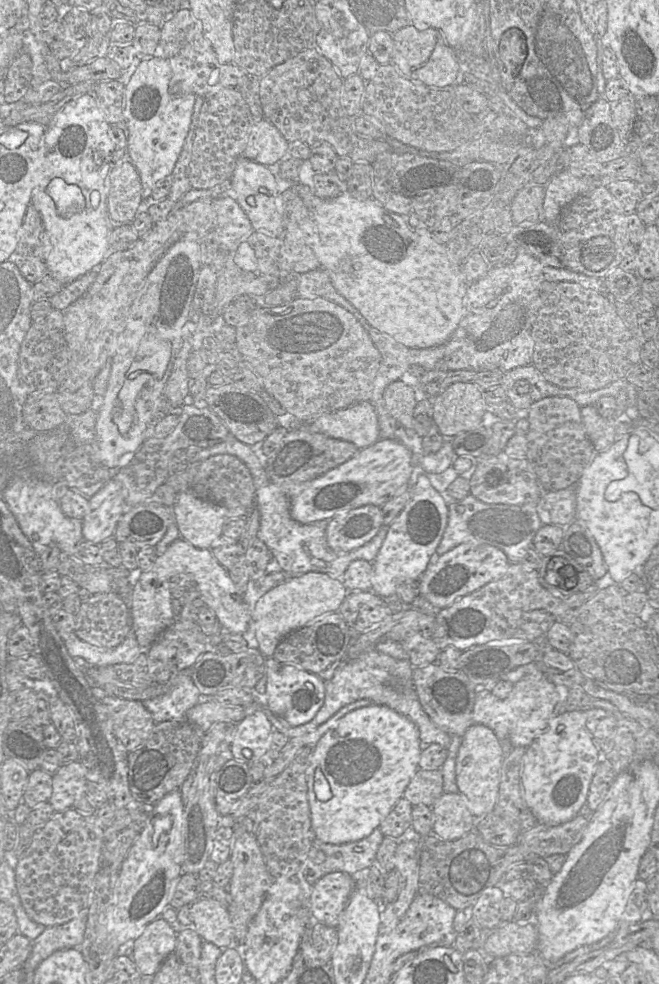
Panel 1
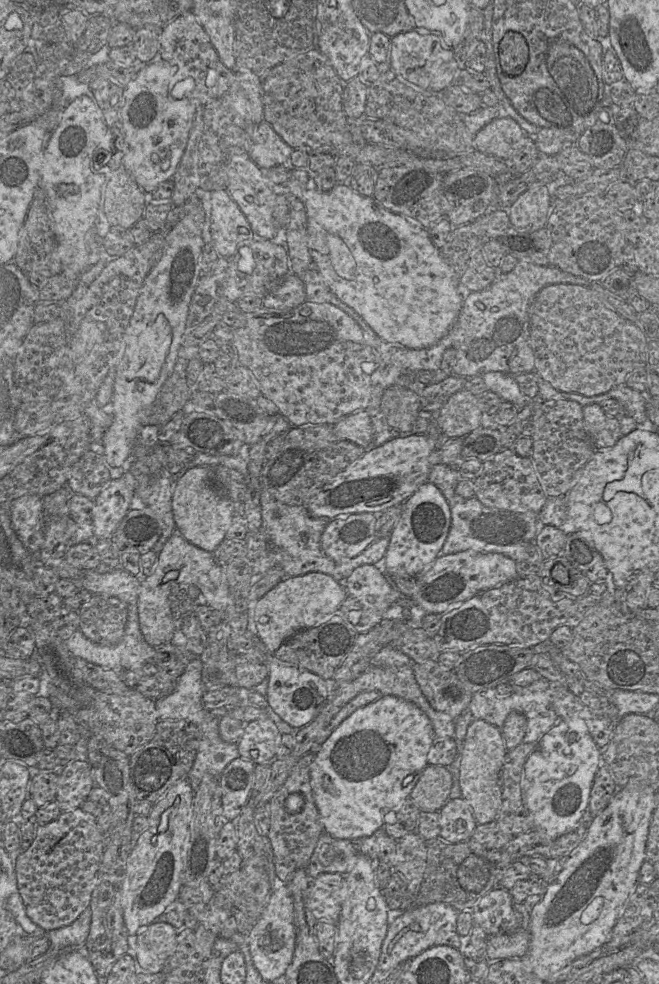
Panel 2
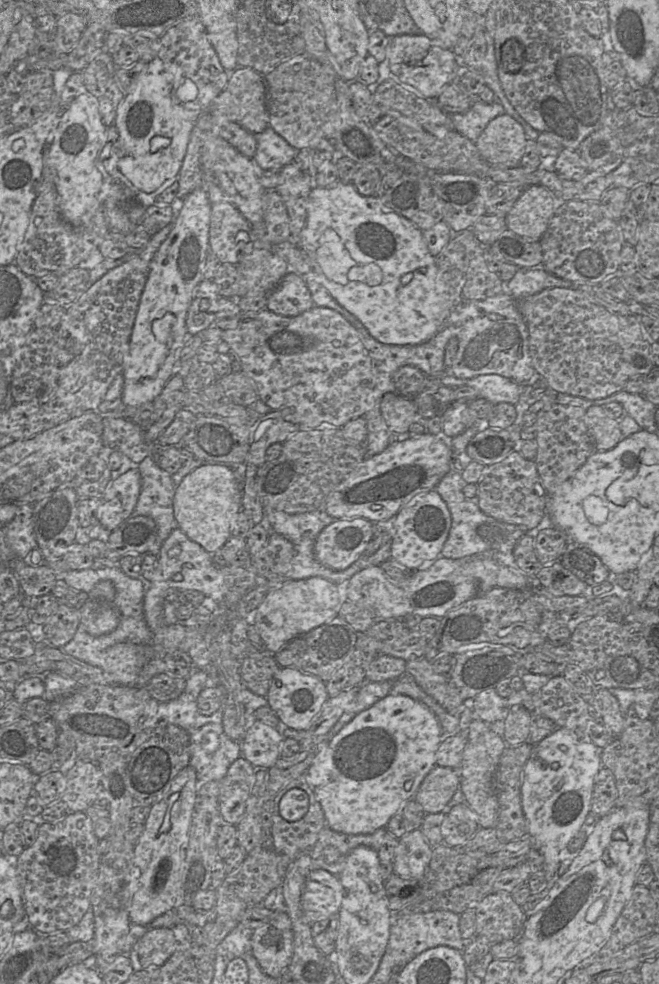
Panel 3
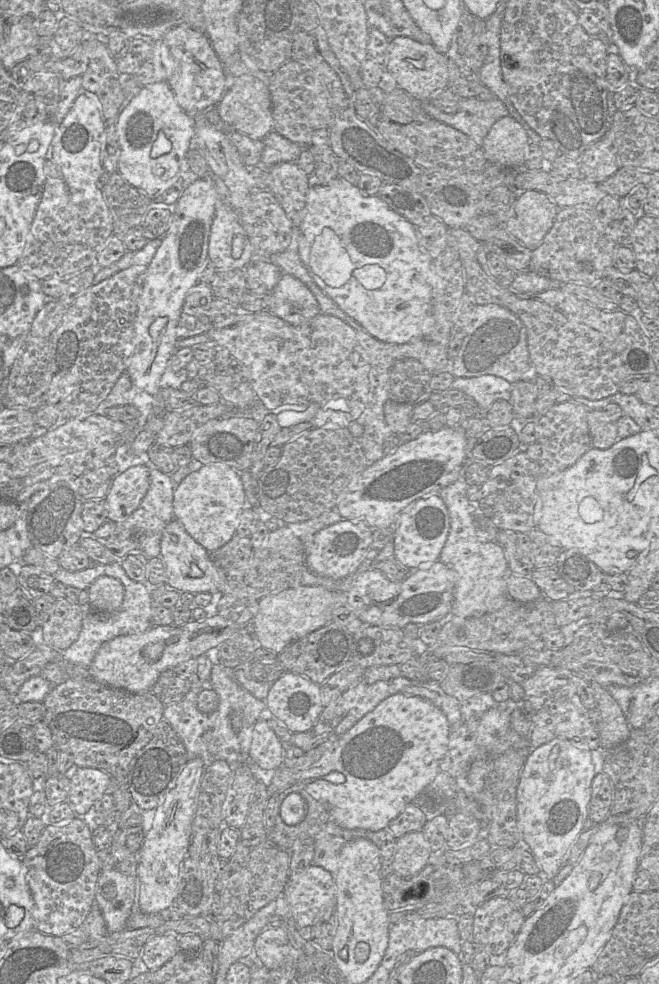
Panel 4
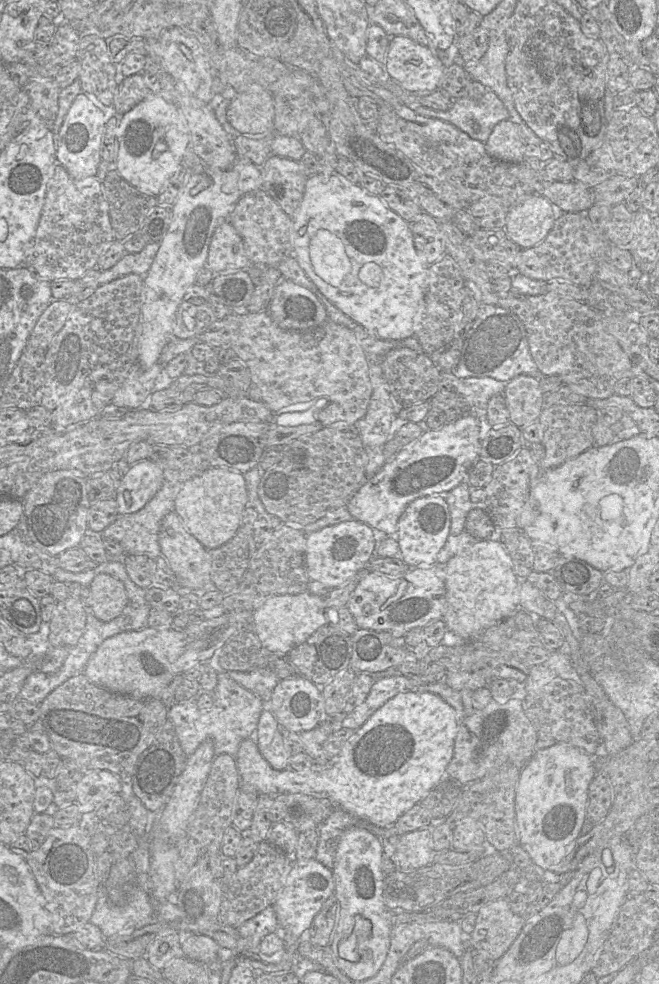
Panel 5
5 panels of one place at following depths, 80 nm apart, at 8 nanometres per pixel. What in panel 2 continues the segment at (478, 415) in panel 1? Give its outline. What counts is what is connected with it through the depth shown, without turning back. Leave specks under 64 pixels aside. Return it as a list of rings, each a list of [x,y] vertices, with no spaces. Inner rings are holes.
[[[464,389],[456,392],[438,412],[444,439],[464,438],[481,427],[482,415],[478,396]]]

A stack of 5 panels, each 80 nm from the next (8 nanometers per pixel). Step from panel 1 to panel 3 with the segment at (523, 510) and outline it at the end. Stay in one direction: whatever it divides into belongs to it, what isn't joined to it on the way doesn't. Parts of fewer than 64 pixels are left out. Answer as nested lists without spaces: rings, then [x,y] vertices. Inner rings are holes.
[[[451,470],[439,481],[434,489],[442,497],[451,514],[451,528],[440,556],[465,561],[475,553],[485,551],[513,554],[516,543],[527,533],[526,528],[501,522],[485,514],[479,508],[477,499],[468,499],[464,496],[463,487],[465,484],[466,482],[463,480],[461,473]]]

